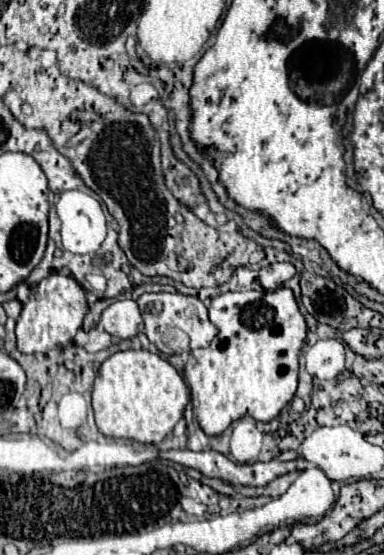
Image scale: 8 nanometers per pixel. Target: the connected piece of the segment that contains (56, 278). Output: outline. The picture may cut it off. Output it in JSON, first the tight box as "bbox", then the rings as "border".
{"bbox":[17,274,87,354],"border":[[[49,274],[35,288],[31,288],[29,302],[23,306],[17,320],[17,348],[23,354],[47,354],[53,348],[67,346],[87,314],[85,290],[71,276]]]}

